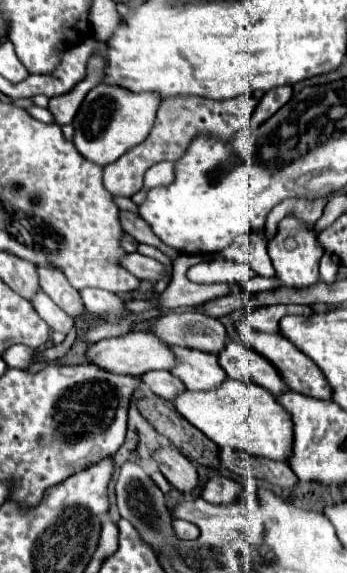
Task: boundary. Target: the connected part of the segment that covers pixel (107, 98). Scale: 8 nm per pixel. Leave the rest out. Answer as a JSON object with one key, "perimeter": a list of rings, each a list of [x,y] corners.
{"perimeter":[[[100,83],[88,91],[82,101],[72,125],[74,125],[74,145],[90,161],[98,165],[108,165],[122,157],[132,147],[140,145],[156,119],[156,111],[162,103],[158,93],[132,93],[120,85]]]}

